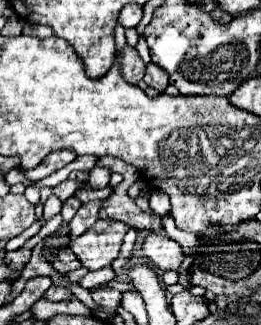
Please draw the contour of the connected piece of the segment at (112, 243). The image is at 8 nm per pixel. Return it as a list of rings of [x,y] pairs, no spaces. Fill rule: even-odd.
[[[97,220],[95,228],[75,238],[69,246],[87,270],[99,270],[111,266],[111,262],[119,256],[127,230],[129,226],[123,222]]]

